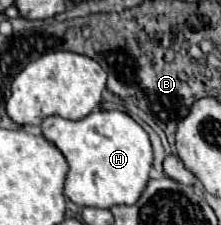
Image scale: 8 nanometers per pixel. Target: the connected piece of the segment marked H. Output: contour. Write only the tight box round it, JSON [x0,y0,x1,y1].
[41,108,153,208]

